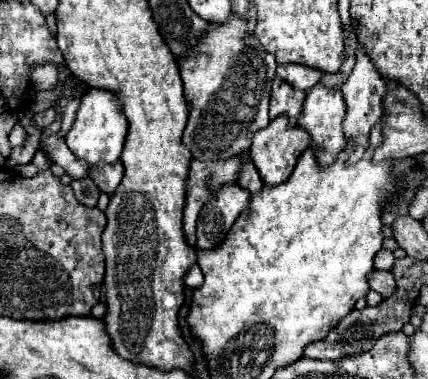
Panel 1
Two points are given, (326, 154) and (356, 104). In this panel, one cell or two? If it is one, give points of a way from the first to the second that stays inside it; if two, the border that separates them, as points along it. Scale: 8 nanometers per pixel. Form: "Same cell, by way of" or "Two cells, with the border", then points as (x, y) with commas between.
Two cells, with the border (341, 90), (341, 92), (343, 93), (343, 98), (345, 99), (346, 106), (346, 114), (343, 120), (343, 134), (345, 135), (346, 143)

